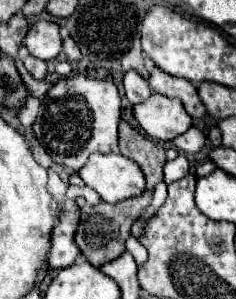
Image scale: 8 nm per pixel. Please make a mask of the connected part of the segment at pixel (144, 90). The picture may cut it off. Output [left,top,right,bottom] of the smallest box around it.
[124,71,152,103]

